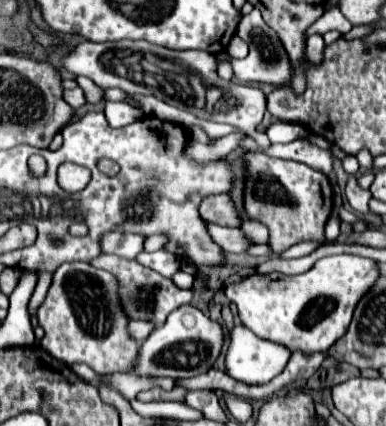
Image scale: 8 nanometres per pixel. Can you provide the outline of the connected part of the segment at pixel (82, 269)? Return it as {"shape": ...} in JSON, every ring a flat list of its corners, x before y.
{"shape":[[66,261,52,273,52,285,38,309,38,323,46,331,40,345,62,363,86,363,96,373,130,371,138,343,128,335,128,317,120,309,118,285,108,271,84,261]]}

